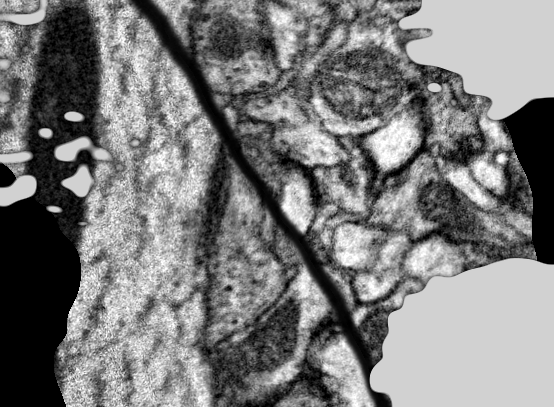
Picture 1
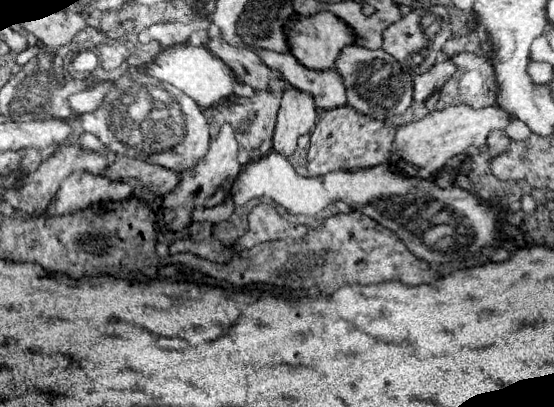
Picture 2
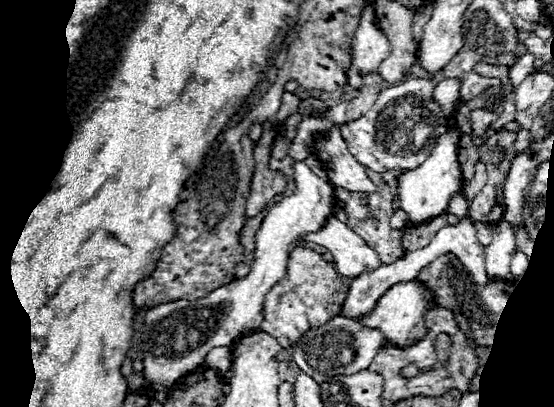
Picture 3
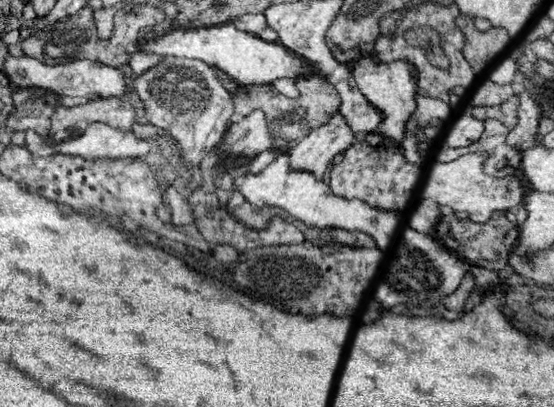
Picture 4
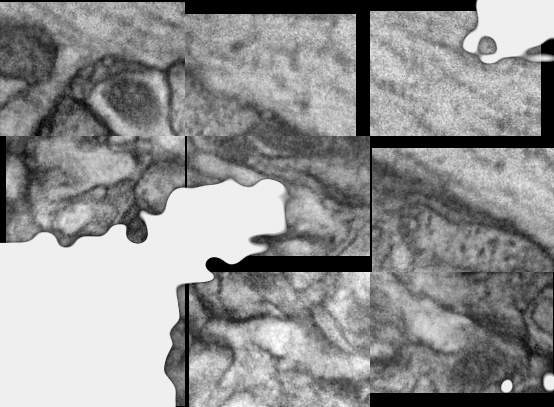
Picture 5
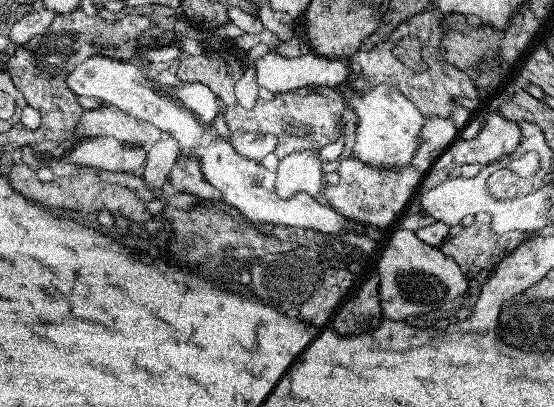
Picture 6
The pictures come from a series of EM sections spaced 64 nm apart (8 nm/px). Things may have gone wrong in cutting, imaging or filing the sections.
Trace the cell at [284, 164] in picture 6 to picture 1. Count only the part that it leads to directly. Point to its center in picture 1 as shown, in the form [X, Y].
[354, 246]

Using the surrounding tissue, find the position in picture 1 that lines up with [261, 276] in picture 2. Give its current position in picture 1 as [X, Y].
[229, 178]

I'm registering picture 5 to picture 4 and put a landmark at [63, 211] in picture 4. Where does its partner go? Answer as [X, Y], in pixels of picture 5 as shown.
[510, 225]

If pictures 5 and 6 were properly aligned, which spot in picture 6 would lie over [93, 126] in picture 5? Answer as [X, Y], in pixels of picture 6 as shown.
[458, 254]

